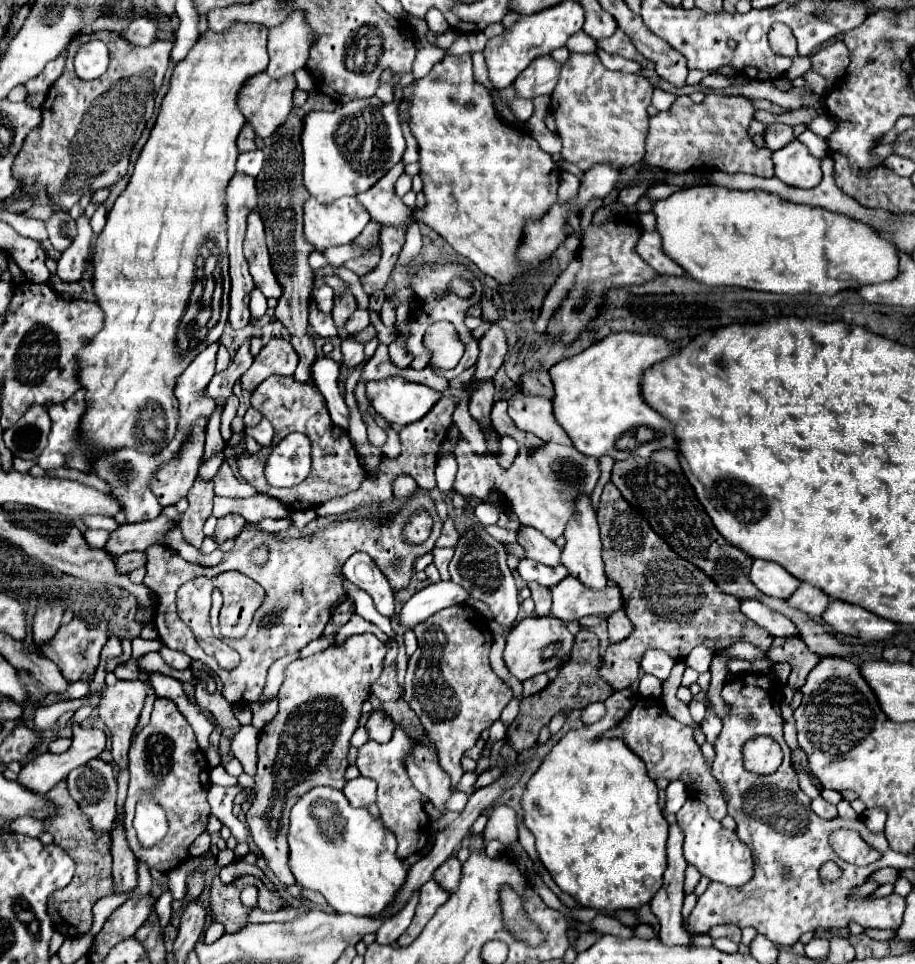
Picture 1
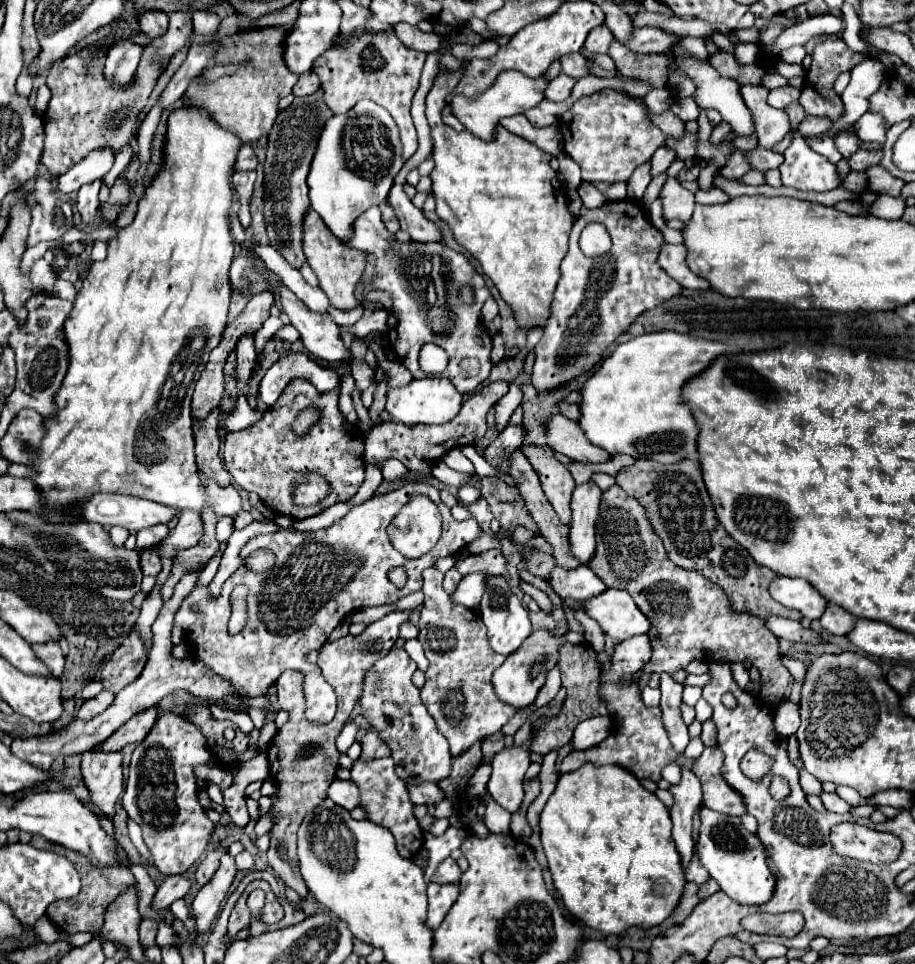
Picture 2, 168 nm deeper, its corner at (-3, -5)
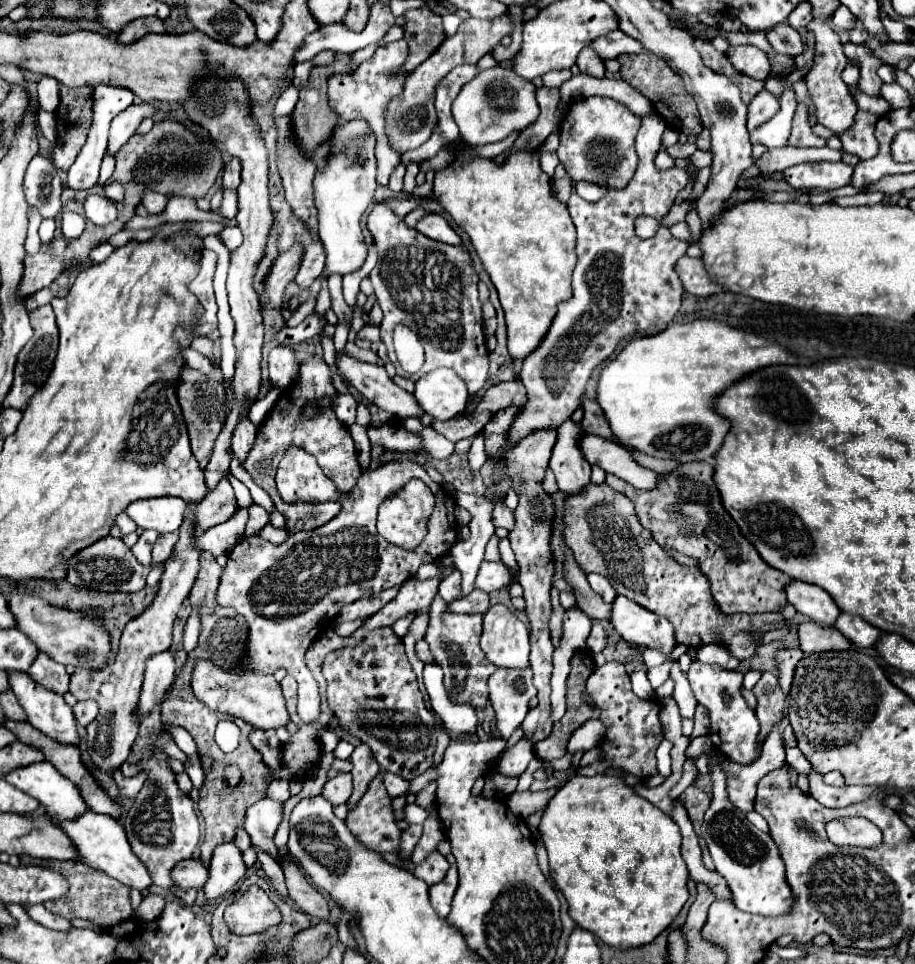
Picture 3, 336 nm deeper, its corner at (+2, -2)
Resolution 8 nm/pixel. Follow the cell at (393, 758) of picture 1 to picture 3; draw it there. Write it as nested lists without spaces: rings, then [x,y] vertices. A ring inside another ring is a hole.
[[[378,775],[364,797],[358,801],[356,809],[352,809],[346,817],[346,825],[356,839],[376,851],[376,853],[396,853],[400,841],[400,829],[394,823],[392,799],[382,783],[382,775]]]

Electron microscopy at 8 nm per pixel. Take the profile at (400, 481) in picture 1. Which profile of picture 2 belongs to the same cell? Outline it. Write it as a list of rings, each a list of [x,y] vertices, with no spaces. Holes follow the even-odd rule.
[[[387,460],[383,466],[381,466],[381,472],[383,472],[383,478],[387,482],[401,482],[405,476],[407,476],[407,468],[399,462],[399,460]]]

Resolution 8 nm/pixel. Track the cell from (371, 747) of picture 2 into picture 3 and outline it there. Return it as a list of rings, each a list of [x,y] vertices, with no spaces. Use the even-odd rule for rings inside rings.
[[[360,743],[360,745],[354,749],[350,761],[352,761],[352,765],[354,765],[354,769],[352,769],[354,793],[352,793],[352,797],[348,799],[348,803],[346,803],[346,805],[348,805],[348,811],[356,807],[356,803],[362,799],[362,795],[364,795],[366,789],[370,787],[372,779],[376,779],[376,775],[380,773],[380,767],[378,767],[378,763],[376,763],[374,757],[372,757],[370,747],[366,747],[364,743]]]

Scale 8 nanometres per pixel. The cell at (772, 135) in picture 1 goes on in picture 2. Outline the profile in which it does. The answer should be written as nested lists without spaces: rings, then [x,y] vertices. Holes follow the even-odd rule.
[[[741,86],[741,96],[745,98],[743,102],[749,106],[749,110],[753,114],[759,146],[773,150],[773,146],[777,142],[781,142],[785,134],[791,132],[787,114],[783,110],[771,108],[765,102],[767,88],[763,88],[763,86]]]

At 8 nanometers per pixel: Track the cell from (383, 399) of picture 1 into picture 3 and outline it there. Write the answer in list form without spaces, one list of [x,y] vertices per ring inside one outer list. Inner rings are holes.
[[[434,369],[426,373],[418,383],[414,397],[420,407],[438,421],[448,421],[458,413],[464,413],[468,403],[468,389],[462,377],[450,369]]]

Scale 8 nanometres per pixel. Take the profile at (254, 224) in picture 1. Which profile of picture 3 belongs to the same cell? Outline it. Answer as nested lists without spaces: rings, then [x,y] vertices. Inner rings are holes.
[[[348,353],[336,359],[338,371],[348,379],[348,383],[368,397],[370,403],[378,405],[380,409],[392,413],[396,419],[408,417],[422,417],[424,411],[418,407],[418,401],[412,393],[400,389],[386,373],[384,367],[372,363],[354,361]]]

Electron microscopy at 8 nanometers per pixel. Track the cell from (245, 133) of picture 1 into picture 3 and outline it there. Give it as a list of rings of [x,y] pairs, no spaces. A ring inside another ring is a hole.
[[[232,157],[224,167],[222,187],[224,189],[238,189],[238,185],[240,185],[240,161],[236,157]]]

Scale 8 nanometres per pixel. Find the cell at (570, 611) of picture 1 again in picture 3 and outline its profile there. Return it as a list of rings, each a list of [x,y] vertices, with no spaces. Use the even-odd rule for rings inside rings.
[[[618,595],[612,605],[610,625],[630,645],[660,649],[666,655],[670,655],[672,649],[678,645],[674,641],[674,627],[666,617],[644,609],[622,595]]]

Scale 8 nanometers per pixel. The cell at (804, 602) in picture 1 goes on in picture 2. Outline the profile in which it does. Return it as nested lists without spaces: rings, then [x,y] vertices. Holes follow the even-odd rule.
[[[829,602],[829,604],[827,604],[827,610],[825,610],[823,616],[819,618],[819,624],[821,624],[825,630],[829,630],[831,634],[843,636],[843,634],[847,634],[847,632],[853,628],[855,616],[849,614],[847,610],[843,610],[841,606]]]

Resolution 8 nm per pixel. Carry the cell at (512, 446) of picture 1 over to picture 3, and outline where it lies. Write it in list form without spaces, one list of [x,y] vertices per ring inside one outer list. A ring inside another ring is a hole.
[[[498,503],[498,507],[494,507],[494,525],[496,527],[506,527],[508,531],[514,527],[512,511],[506,505],[502,505],[502,503]]]

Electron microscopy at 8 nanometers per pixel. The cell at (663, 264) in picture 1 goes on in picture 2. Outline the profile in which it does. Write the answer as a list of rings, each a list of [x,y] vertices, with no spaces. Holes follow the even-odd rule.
[[[663,244],[659,250],[659,258],[657,258],[659,266],[671,276],[675,278],[683,288],[693,288],[693,290],[707,290],[709,284],[693,274],[685,262],[685,248],[679,244]]]

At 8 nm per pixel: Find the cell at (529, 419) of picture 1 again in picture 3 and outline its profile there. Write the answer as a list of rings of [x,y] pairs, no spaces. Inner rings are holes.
[[[584,435],[580,439],[580,449],[586,455],[590,465],[598,463],[598,467],[602,467],[606,473],[612,473],[612,475],[624,479],[626,483],[634,485],[636,489],[652,491],[664,479],[662,473],[656,473],[656,471],[646,469],[640,463],[636,463],[632,453],[628,449],[624,449],[622,445],[602,439],[598,435]]]

